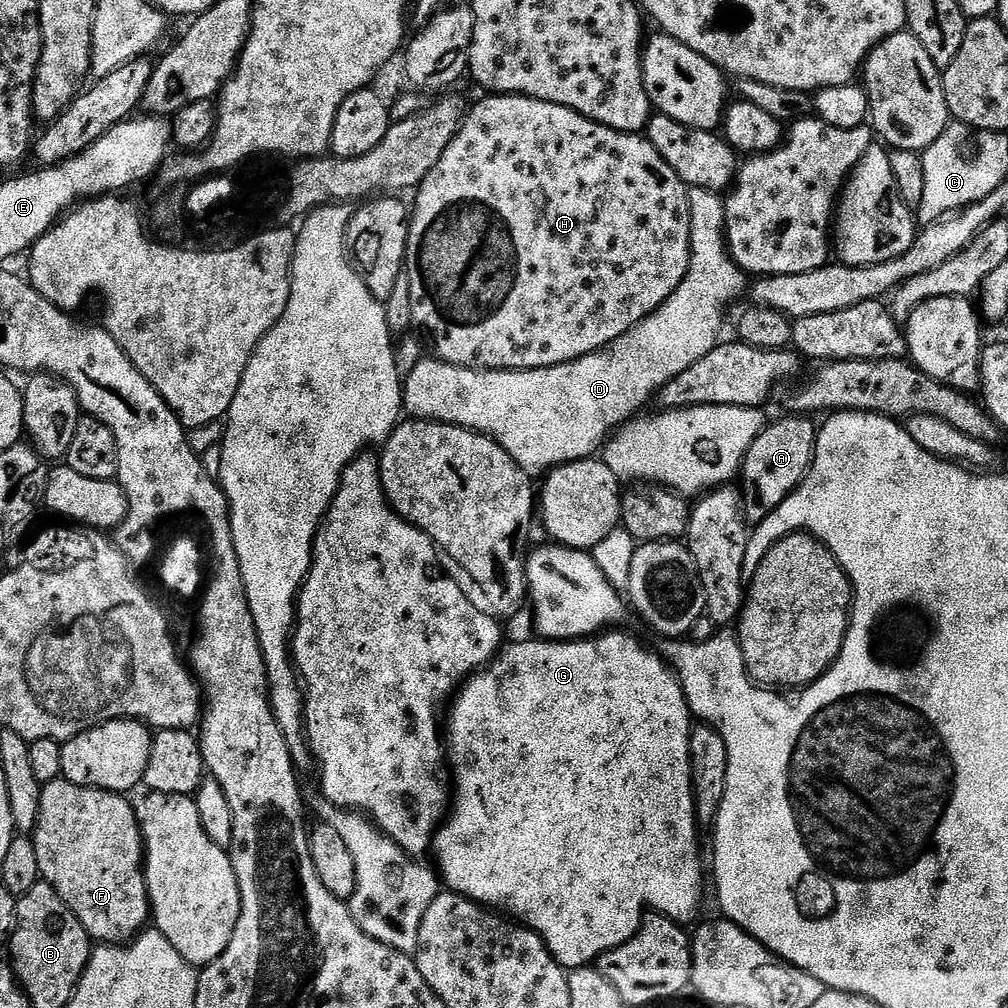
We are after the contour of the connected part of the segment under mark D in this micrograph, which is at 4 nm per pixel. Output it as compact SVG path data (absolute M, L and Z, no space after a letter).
M689 187L687 204L690 206L691 262L684 280L675 288L674 294L670 294L670 298L658 306L658 310L619 336L613 344L598 352L591 352L589 356L571 360L569 364L513 372L503 368L467 368L435 358L420 360L409 372L407 369L403 377L403 411L413 420L453 424L490 438L502 446L502 450L506 450L517 466L532 478L547 474L561 464L573 464L595 457L609 437L629 423L641 411L639 408L666 386L666 382L678 378L682 370L690 370L698 358L706 358L706 354L710 354L710 350L721 343L724 307L735 296L747 293L747 273L733 263L727 251L724 200L705 188Z

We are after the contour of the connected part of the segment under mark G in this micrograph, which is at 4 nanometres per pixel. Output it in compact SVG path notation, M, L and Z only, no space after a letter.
M608 630L595 638L535 638L512 644L509 648L507 645L491 664L464 681L451 701L452 717L446 720L446 756L454 777L454 803L434 841L434 853L440 859L439 875L451 891L497 913L507 914L525 928L538 933L553 958L566 970L589 967L599 961L603 952L625 944L640 929L644 907L684 922L687 916L695 914L700 904L700 891L704 888L690 762L694 717L688 708L680 679L663 655L659 651L651 652L642 641L620 631L624 630Z

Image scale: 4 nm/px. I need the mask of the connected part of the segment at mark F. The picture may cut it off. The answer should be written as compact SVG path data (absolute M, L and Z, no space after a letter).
M63 778L43 785L40 790L40 817L34 839L43 883L50 885L66 906L82 922L93 941L127 944L145 931L150 920L148 883L144 881L144 837L136 821L136 809L127 795L84 788Z

